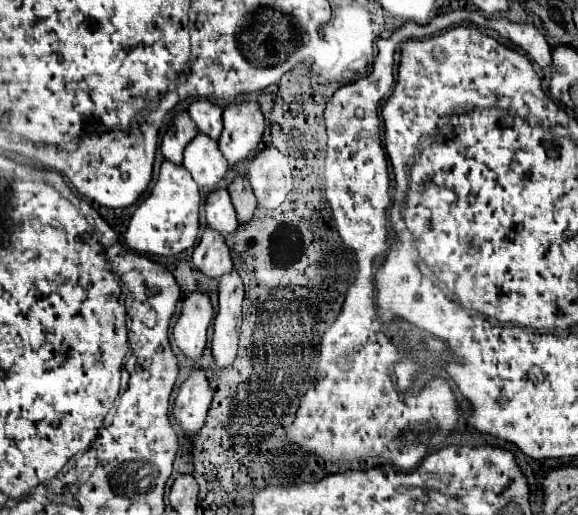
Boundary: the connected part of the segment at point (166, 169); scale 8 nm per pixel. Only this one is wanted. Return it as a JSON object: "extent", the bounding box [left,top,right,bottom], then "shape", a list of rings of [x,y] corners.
{"extent":[125,160,199,256],"shape":[[[169,160],[161,164],[157,184],[151,194],[137,206],[131,216],[125,240],[127,246],[139,254],[155,256],[173,256],[191,248],[199,232],[199,186],[183,166],[175,166]]]}

